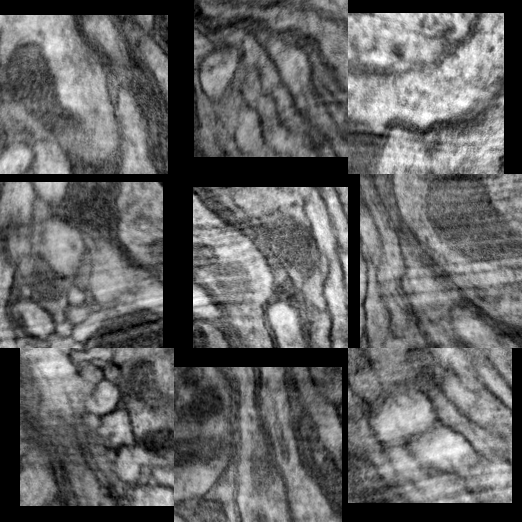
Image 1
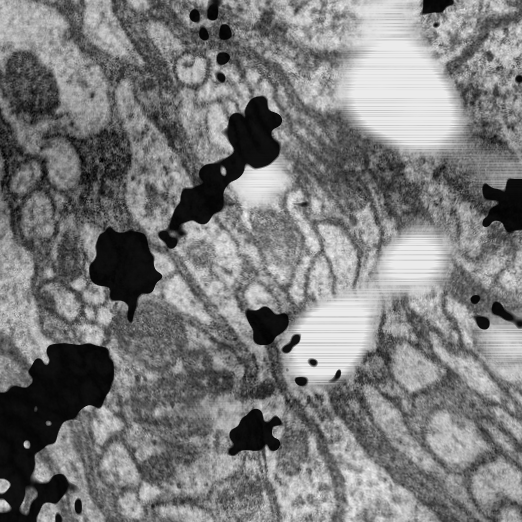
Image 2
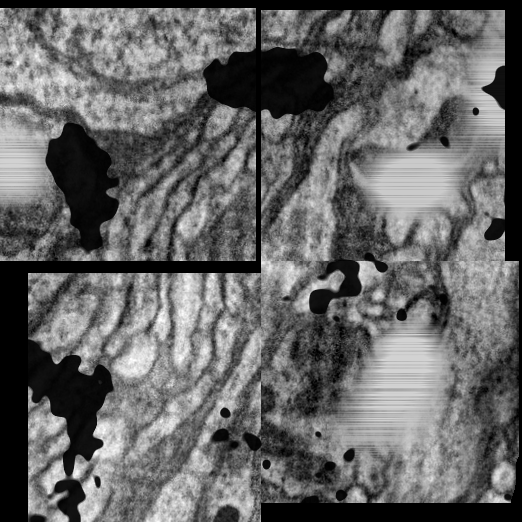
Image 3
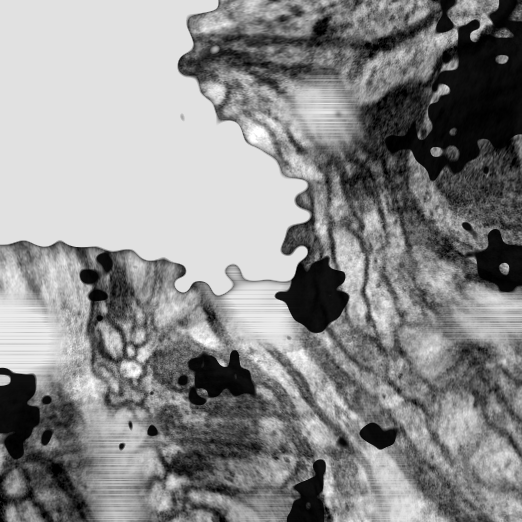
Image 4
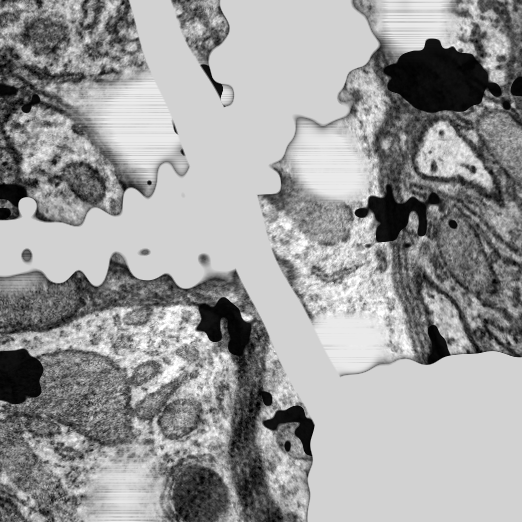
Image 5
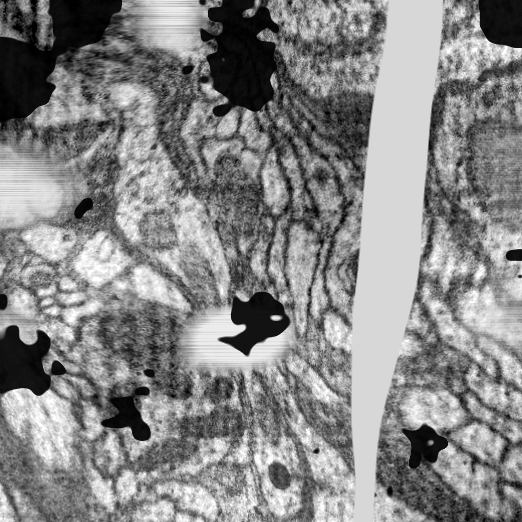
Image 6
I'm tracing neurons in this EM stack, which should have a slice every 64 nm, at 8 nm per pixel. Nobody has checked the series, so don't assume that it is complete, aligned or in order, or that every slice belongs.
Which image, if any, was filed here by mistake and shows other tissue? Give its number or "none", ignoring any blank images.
5

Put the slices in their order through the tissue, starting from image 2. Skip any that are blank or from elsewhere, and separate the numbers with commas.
2, 4, 1, 6, 3

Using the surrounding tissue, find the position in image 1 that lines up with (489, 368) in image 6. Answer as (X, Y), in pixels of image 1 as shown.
(458, 362)

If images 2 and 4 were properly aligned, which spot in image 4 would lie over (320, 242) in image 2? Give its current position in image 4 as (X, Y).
(332, 245)

